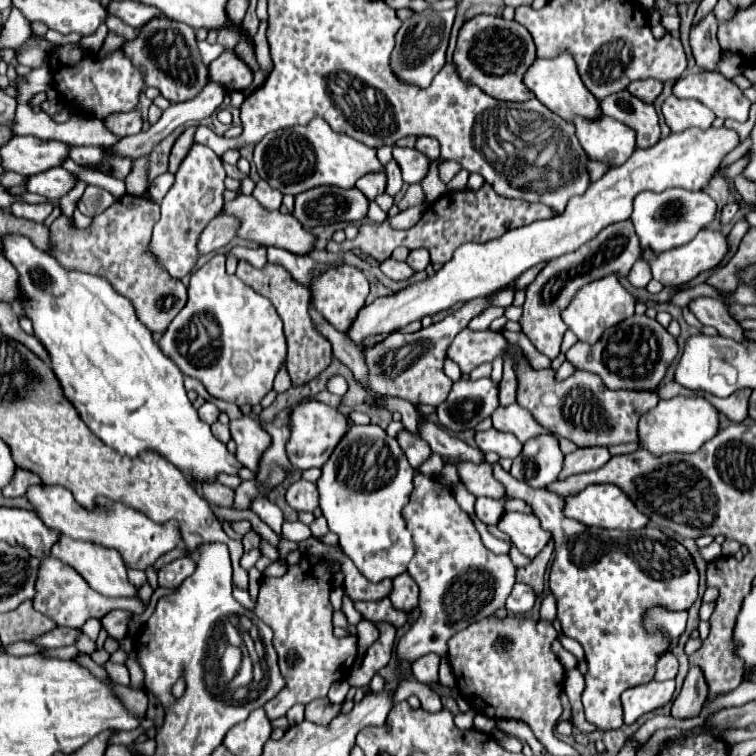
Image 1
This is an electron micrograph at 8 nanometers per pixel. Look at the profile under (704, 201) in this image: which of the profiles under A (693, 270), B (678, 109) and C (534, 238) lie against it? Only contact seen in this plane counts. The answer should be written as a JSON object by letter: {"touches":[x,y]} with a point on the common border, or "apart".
{"A":{"touches":[674,247]},"B":"apart","C":{"touches":[659,192]}}

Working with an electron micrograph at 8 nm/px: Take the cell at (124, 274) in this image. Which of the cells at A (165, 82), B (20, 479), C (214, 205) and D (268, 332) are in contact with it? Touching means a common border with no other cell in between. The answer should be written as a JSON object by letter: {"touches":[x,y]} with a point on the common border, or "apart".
{"A":"apart","B":"apart","C":{"touches":[153,252]},"D":{"touches":[178,311]}}

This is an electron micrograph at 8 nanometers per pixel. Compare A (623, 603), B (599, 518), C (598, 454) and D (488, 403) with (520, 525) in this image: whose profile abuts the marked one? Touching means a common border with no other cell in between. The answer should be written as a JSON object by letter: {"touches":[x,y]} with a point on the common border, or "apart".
{"A":{"touches":[541,525]},"B":"apart","C":"apart","D":"apart"}

